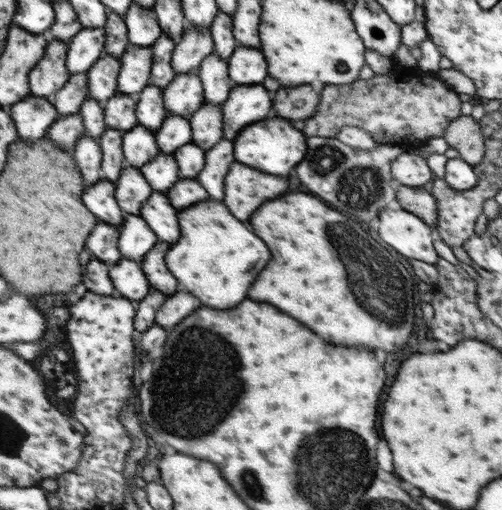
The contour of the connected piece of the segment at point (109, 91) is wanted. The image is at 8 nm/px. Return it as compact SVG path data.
M104 53L99 62L87 73L89 74L90 98L106 103L119 92L119 74L122 61L110 53Z

